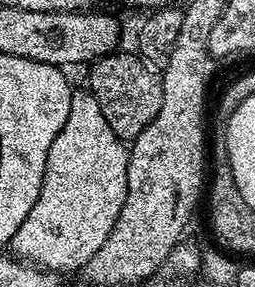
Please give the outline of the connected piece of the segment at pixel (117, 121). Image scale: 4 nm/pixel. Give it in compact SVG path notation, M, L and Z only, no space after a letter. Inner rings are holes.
M113 52L105 58L97 58L91 63L87 89L98 100L106 120L114 132L125 140L133 140L156 116L162 108L162 77L149 66L139 53L120 54Z

